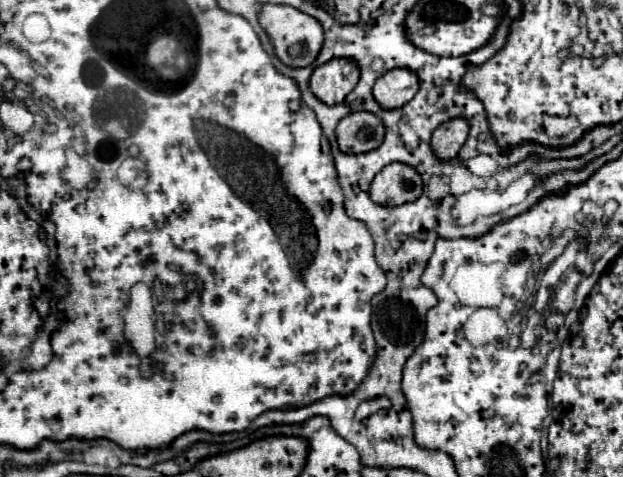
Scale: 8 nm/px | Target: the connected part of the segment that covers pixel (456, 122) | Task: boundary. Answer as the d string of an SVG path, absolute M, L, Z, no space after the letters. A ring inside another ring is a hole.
M454 117L440 127L436 127L432 135L432 149L440 159L454 159L458 157L460 147L468 139L470 125L464 117Z

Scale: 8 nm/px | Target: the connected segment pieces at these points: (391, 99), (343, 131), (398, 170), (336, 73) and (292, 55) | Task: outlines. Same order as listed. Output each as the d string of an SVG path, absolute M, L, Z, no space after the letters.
M392 69L384 73L374 85L374 99L384 109L396 109L408 103L420 89L418 75L408 69Z
M368 111L350 113L336 127L338 147L344 153L374 151L384 141L384 135L386 127L382 119Z
M390 163L374 177L370 197L378 205L402 205L408 201L416 201L422 191L422 177L412 165Z
M332 59L314 69L310 87L318 99L328 105L336 105L346 99L346 95L356 87L358 79L360 69L352 59Z
M266 3L260 9L260 25L266 29L274 43L274 51L280 57L282 63L290 67L308 67L314 63L314 59L320 53L322 41L324 41L324 29L318 19L290 7L290 5L270 5Z

